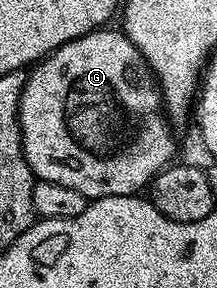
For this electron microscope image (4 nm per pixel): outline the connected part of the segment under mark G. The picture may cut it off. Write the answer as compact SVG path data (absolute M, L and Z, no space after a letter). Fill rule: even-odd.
M100 27L94 29L92 33L86 33L83 37L73 39L62 45L61 48L54 49L54 51L47 54L42 61L30 70L19 104L19 130L23 135L23 154L29 163L29 167L35 172L36 178L49 183L61 183L61 187L73 187L73 191L81 191L81 195L85 195L88 199L135 195L146 190L150 186L151 180L162 169L166 169L168 165L172 164L174 157L171 156L175 153L175 137L171 134L172 122L165 112L165 102L161 96L156 78L145 72L143 57L126 33L118 28L115 28L116 30L111 28Z

